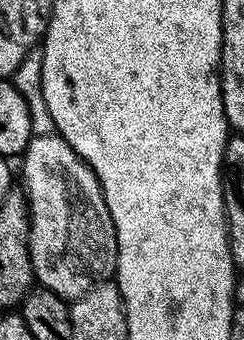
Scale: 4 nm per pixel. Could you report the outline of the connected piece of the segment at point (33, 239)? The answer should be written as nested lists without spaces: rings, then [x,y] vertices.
[[[58,134],[33,135],[22,153],[24,184],[22,191],[28,197],[28,253],[35,283],[54,290],[63,300],[78,299],[96,284],[111,281],[118,262],[118,238],[110,210],[106,206],[104,191],[96,171],[72,149]]]

